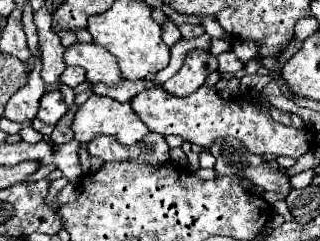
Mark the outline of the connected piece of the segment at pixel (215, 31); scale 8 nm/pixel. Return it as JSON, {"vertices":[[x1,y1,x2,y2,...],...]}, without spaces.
{"vertices":[[201,17,201,21,203,21,203,27,205,27,205,31,211,35,211,37,217,37,217,39,223,39,227,33,223,33,223,29,215,23,215,19,211,19,211,17]]}

